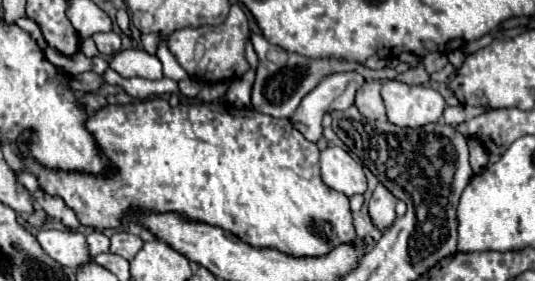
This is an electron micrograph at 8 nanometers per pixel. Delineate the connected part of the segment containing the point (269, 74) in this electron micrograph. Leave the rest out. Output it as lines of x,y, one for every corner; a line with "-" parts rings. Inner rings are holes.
253,34
251,36
253,48
259,56
259,66
257,66
257,76
255,76
255,84
253,84
253,94
251,94
251,102
253,108
261,114
269,114
273,118
291,118
297,110
297,106
301,104
303,96
309,94
309,90
313,90
319,80
327,74
333,72
345,72
345,70
357,70
361,72
367,80
371,79
395,79
397,71
393,68
385,67
381,70
367,70
363,64
353,64
353,62
341,62
341,60
313,60
313,58
305,58
293,52
287,52
279,46
273,46
269,40
265,40
261,34

